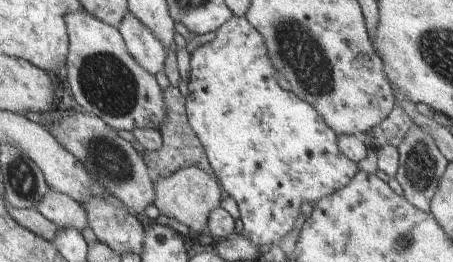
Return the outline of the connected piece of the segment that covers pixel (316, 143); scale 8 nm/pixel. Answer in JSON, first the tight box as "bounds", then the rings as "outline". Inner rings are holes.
{"bounds":[187,16,359,246],"outline":[[[243,16],[233,17],[228,23],[223,25],[214,34],[214,40],[198,46],[190,58],[190,82],[187,84],[188,93],[187,100],[187,118],[191,130],[195,136],[199,138],[199,142],[205,149],[209,164],[211,165],[212,176],[220,183],[221,189],[232,197],[238,209],[240,209],[239,231],[245,238],[248,238],[254,245],[268,246],[270,244],[278,244],[282,238],[289,234],[295,226],[298,216],[301,214],[302,204],[310,204],[313,206],[323,197],[331,196],[338,190],[344,189],[352,178],[356,177],[359,169],[356,163],[340,151],[339,136],[327,126],[322,116],[310,103],[300,99],[298,95],[291,91],[282,90],[278,85],[278,71],[268,54],[266,42],[260,32]]]}

